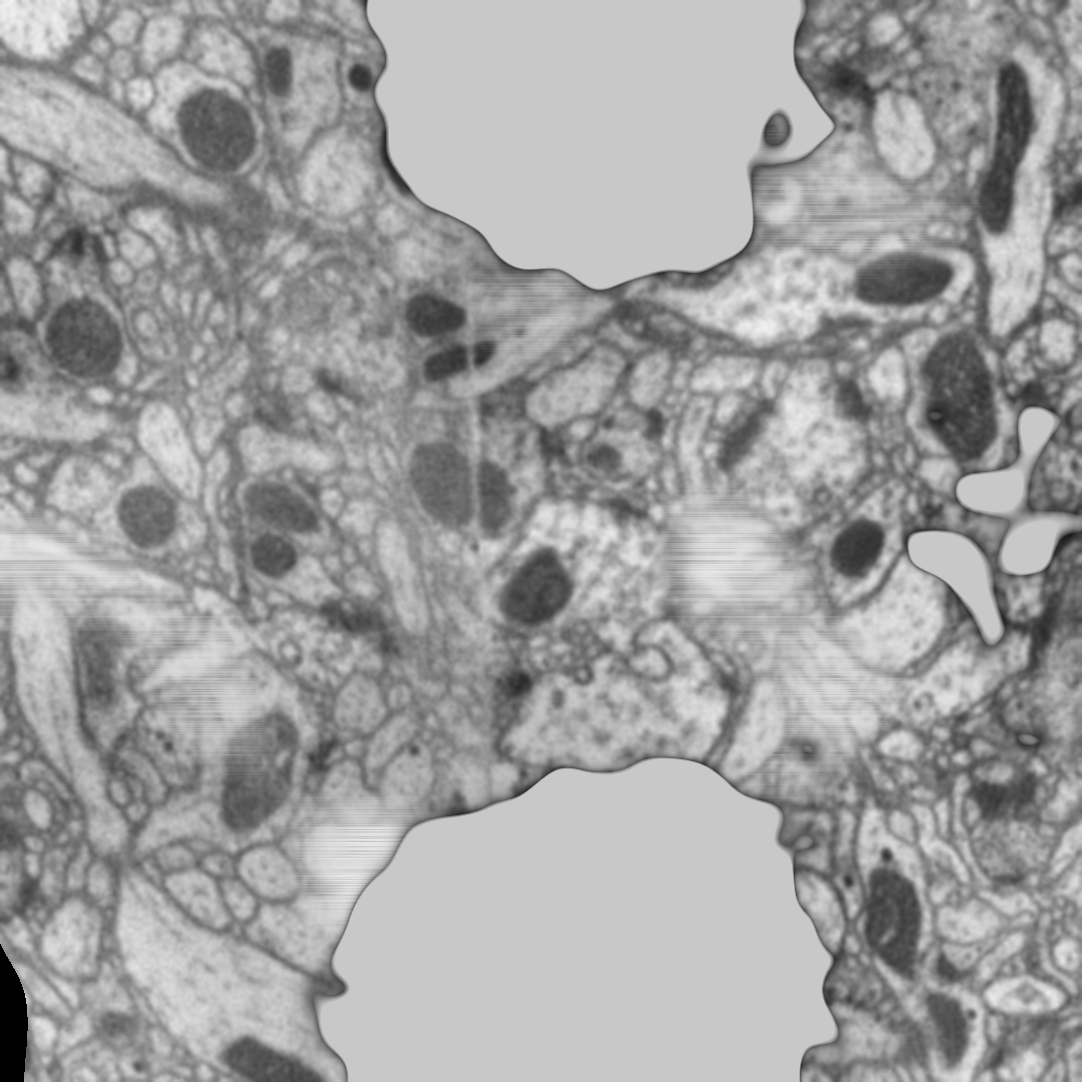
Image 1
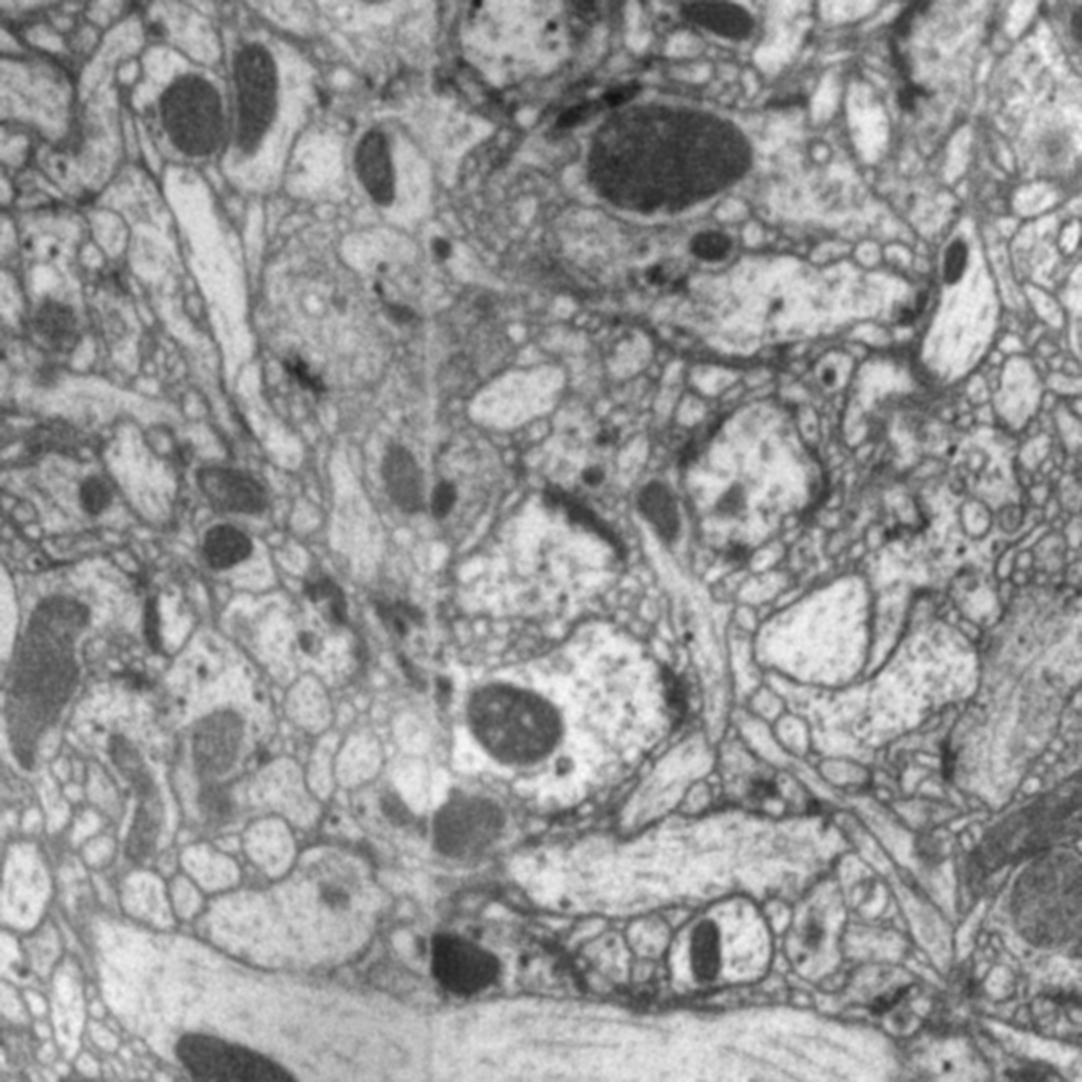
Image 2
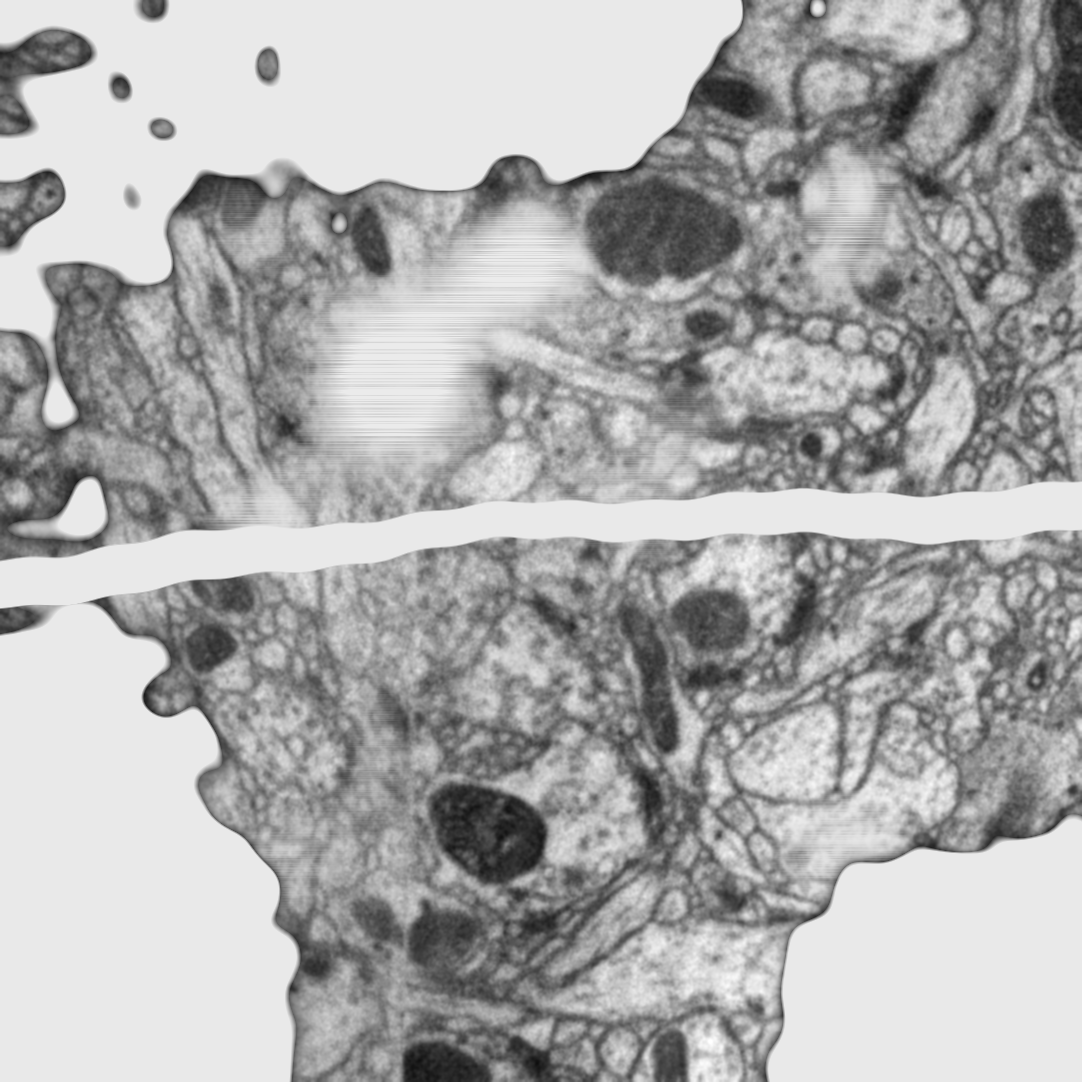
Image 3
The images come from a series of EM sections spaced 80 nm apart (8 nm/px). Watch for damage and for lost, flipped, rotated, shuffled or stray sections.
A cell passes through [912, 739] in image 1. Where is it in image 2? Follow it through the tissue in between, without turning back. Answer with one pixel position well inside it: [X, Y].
[842, 773]

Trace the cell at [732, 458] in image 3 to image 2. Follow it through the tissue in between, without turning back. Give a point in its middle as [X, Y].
[711, 380]

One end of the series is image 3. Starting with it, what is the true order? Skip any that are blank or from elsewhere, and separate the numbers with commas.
3, 2, 1

